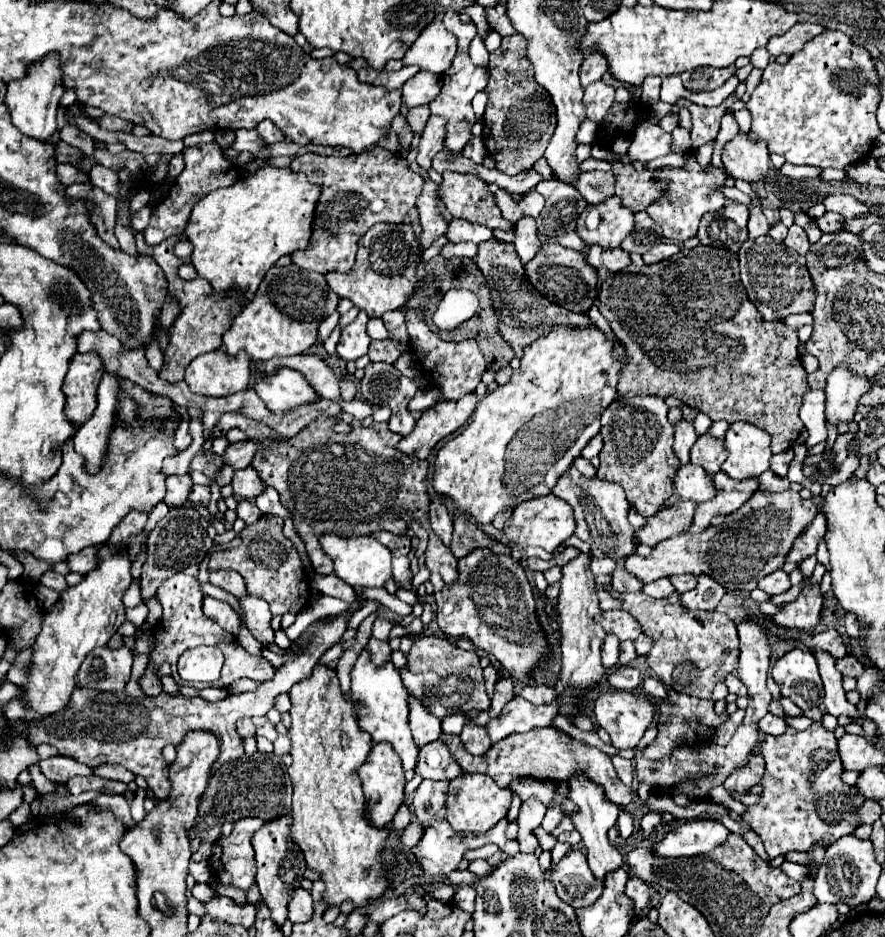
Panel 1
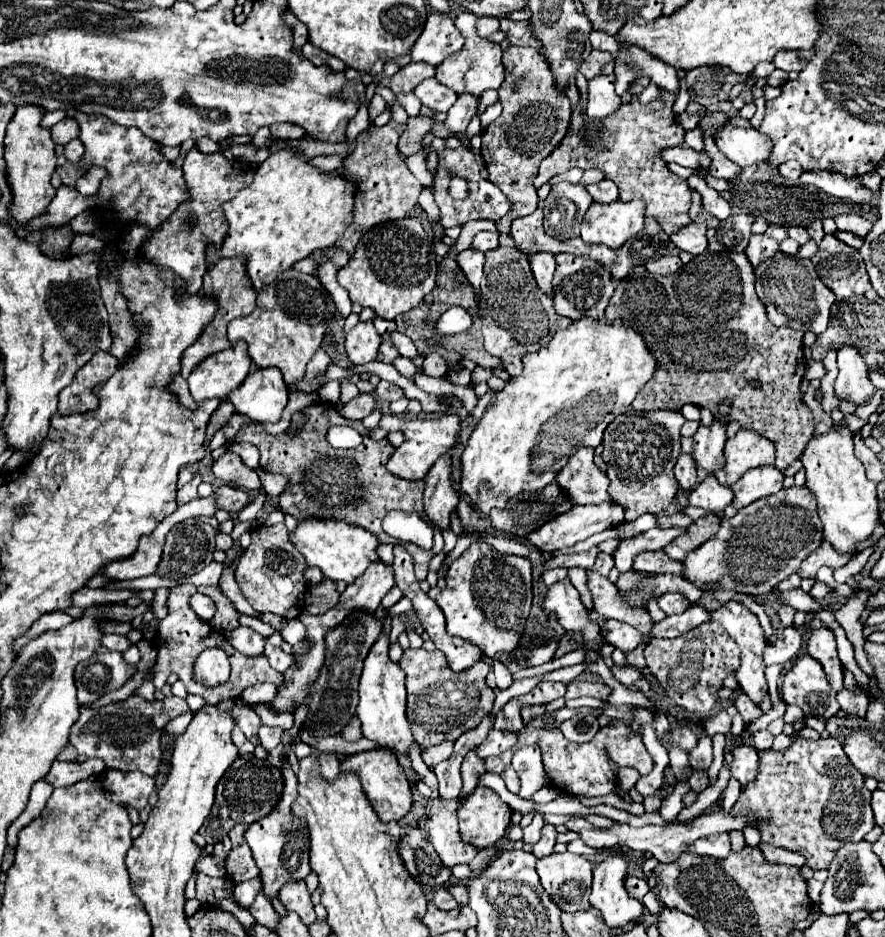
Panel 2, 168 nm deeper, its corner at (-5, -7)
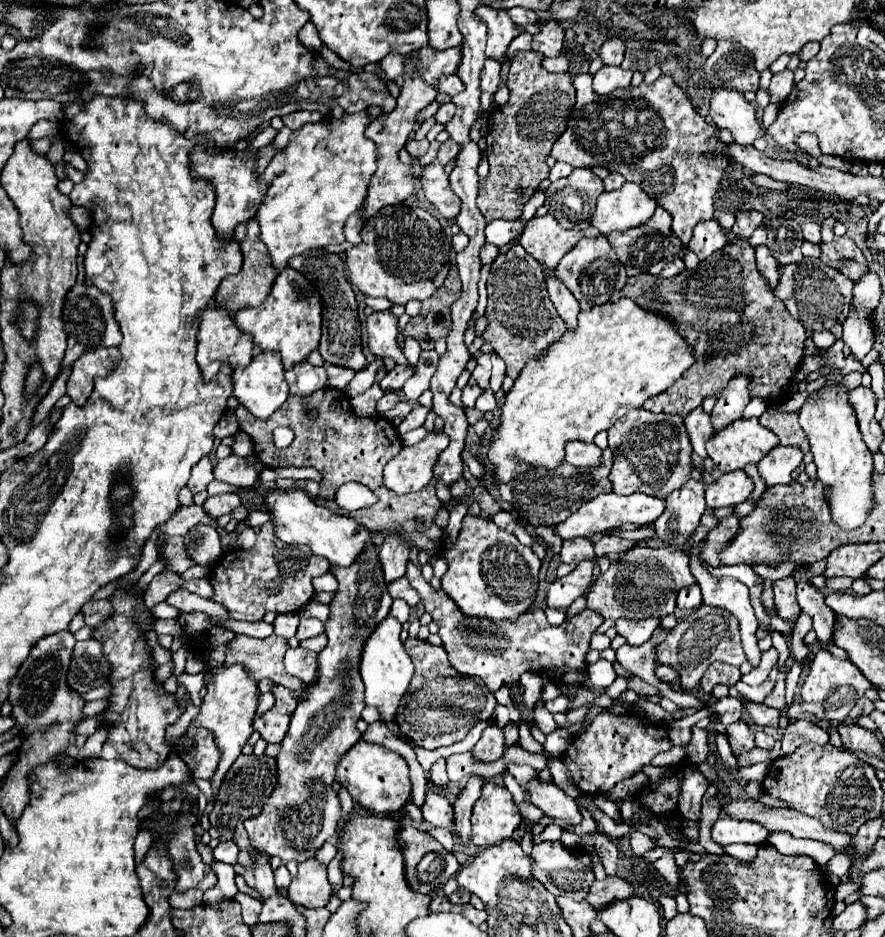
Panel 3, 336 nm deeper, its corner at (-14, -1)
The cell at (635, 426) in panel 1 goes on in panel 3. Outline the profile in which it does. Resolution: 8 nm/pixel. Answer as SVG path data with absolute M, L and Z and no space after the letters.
M646 409L628 411L608 429L608 445L614 453L610 481L618 495L642 491L646 495L666 499L666 495L680 489L690 479L692 445L682 417L678 415L656 415Z

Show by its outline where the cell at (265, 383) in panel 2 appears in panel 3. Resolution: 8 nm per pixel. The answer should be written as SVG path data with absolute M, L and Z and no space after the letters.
M260 351L258 355L252 357L248 367L236 367L232 379L234 379L232 395L238 397L240 405L244 405L258 419L268 419L276 409L282 407L282 403L290 395L288 385L284 381L284 367L280 361L280 353L276 351Z

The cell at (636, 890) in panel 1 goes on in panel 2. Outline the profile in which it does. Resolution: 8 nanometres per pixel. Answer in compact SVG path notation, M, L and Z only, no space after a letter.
M627 877L627 891L631 893L631 897L635 899L641 899L649 893L649 885L645 879L639 879L639 877Z

